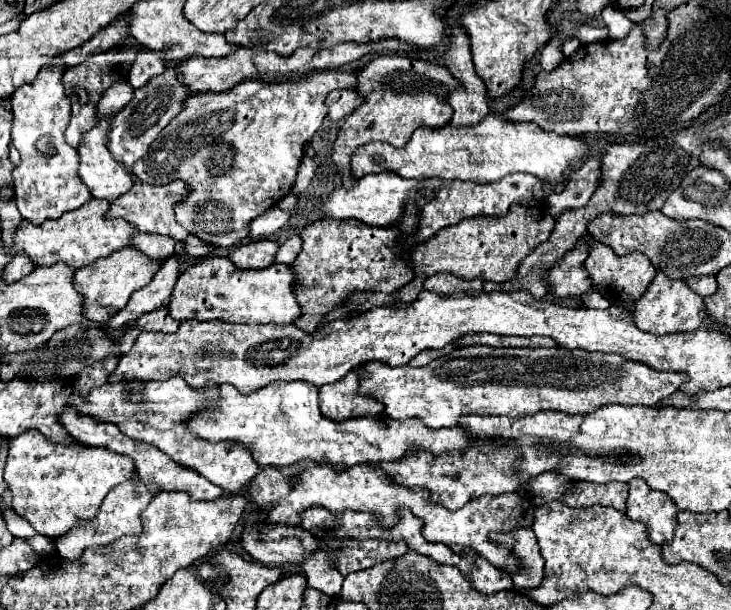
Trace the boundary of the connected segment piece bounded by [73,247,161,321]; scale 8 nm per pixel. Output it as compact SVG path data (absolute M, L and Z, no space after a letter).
M117 249L117 253L111 253L111 257L101 257L101 261L95 261L93 265L87 265L85 269L77 269L73 273L75 289L83 295L83 315L93 321L109 321L119 309L123 309L129 301L129 297L145 287L157 269L161 267L159 261L149 259L147 255L139 253L137 249Z

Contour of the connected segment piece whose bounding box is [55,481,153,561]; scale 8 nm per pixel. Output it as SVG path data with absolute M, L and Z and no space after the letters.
M125 481L121 485L117 485L115 489L111 489L97 513L95 519L87 521L85 525L79 525L75 529L69 529L69 533L61 535L57 541L55 541L55 549L57 553L63 557L63 559L79 559L83 549L89 547L89 545L109 545L113 541L117 541L119 537L123 535L141 535L141 511L149 505L151 501L151 493L143 487L143 485L133 485L131 481Z

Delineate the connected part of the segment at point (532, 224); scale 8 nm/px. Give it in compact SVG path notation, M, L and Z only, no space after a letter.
M511 205L509 213L503 217L473 217L463 219L457 225L441 229L435 237L429 241L423 241L417 245L411 253L411 265L415 271L413 281L409 281L405 287L399 289L397 295L391 293L353 293L349 303L341 305L341 309L333 309L327 319L349 319L355 313L369 311L375 305L397 305L397 303L409 303L415 301L421 285L427 277L447 271L461 279L481 279L481 281L495 281L503 283L509 281L517 273L517 265L523 261L523 257L537 245L547 241L547 237L553 231L555 221L545 209L539 207L523 207L523 205Z

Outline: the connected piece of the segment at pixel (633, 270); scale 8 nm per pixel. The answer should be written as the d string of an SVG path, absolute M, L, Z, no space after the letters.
M597 241L591 245L589 257L585 261L585 269L593 279L593 287L601 295L605 295L613 305L623 305L627 309L635 307L635 301L645 293L645 289L655 277L655 267L641 253L629 253L625 257L617 257L607 245L597 243Z

